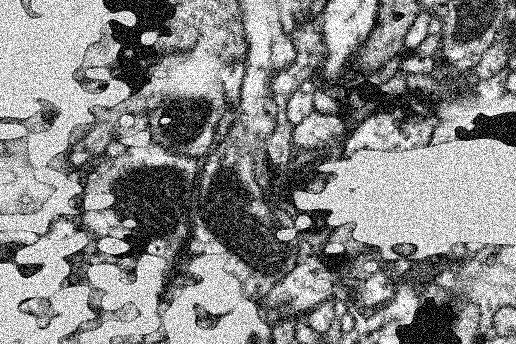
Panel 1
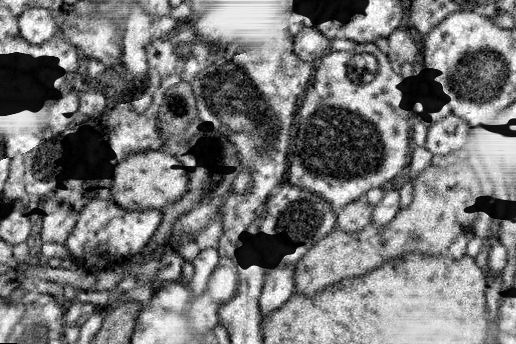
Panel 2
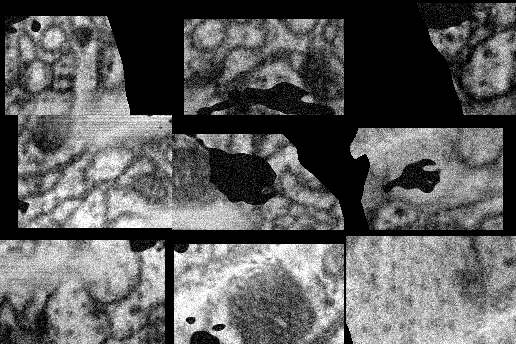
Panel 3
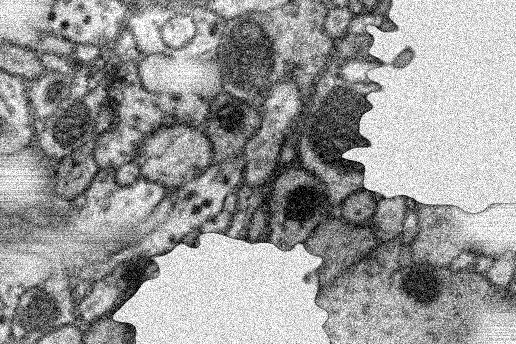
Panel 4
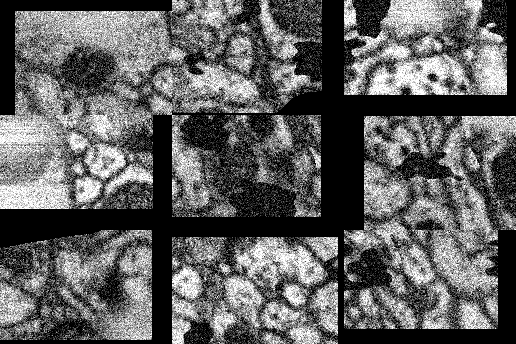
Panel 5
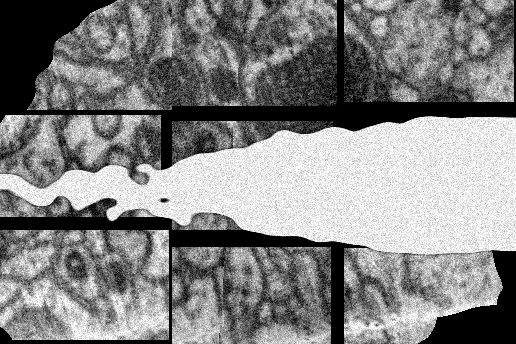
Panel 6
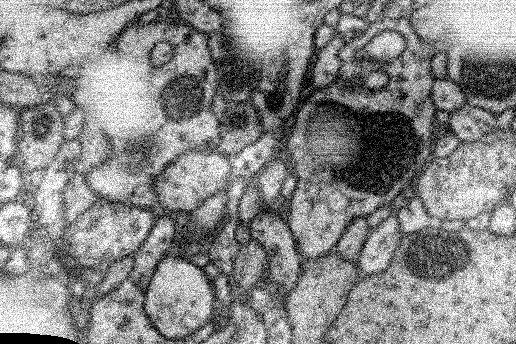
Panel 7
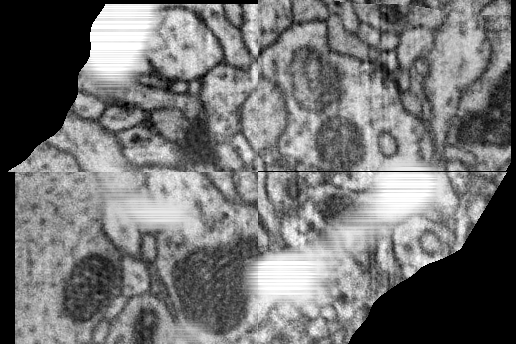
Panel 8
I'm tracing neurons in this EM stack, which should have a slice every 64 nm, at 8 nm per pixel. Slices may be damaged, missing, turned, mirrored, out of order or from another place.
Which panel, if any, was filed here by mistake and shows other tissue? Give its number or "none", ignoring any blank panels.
none

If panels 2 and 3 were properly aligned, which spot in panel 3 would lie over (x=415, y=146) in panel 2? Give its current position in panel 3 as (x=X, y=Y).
(x=237, y=248)

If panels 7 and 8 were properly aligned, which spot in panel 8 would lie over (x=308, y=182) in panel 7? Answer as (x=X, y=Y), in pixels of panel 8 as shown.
(x=221, y=210)

